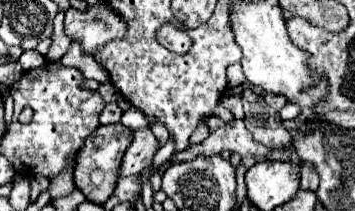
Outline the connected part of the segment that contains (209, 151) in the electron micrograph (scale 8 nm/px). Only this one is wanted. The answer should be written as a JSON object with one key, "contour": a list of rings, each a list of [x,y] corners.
{"contour":[[[234,119],[228,125],[218,127],[216,131],[212,131],[208,135],[208,139],[204,139],[202,143],[192,145],[192,147],[184,149],[182,153],[176,153],[172,157],[172,161],[174,163],[190,161],[196,155],[210,157],[210,155],[216,155],[216,153],[220,153],[224,149],[228,149],[230,153],[240,153],[242,157],[244,155],[254,155],[258,159],[264,159],[264,155],[270,153],[270,149],[266,145],[260,145],[258,141],[254,141],[254,137],[250,137],[250,131],[244,127],[242,121]]]}

